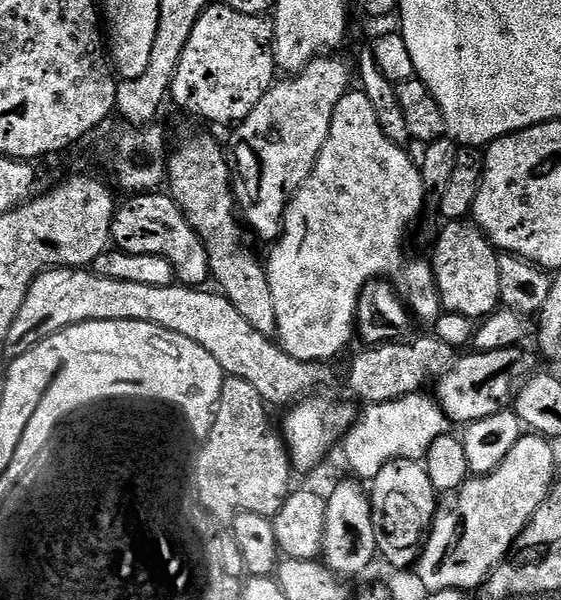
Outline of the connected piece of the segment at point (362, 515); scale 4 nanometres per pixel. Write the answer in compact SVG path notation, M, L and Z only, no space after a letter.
M357 480L342 481L326 497L328 523L324 529L324 547L321 560L336 577L358 577L379 556L373 513L370 510L370 494L361 489Z

